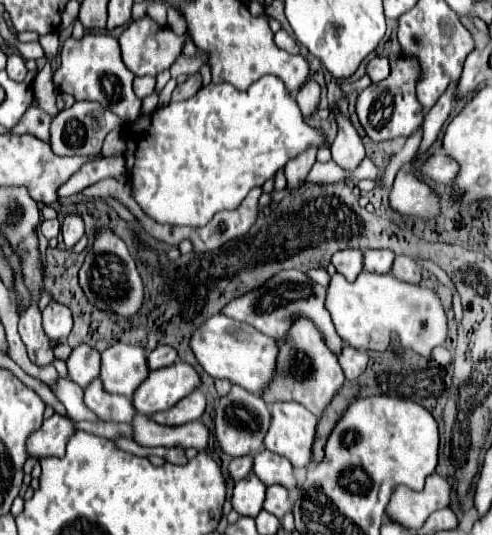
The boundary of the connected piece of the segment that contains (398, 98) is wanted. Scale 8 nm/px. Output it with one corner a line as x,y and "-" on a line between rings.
391,55
391,73
375,87
367,87
357,97
357,115
367,135
379,143
395,137
409,137
423,123
423,107
417,103
417,59
403,59
403,55

